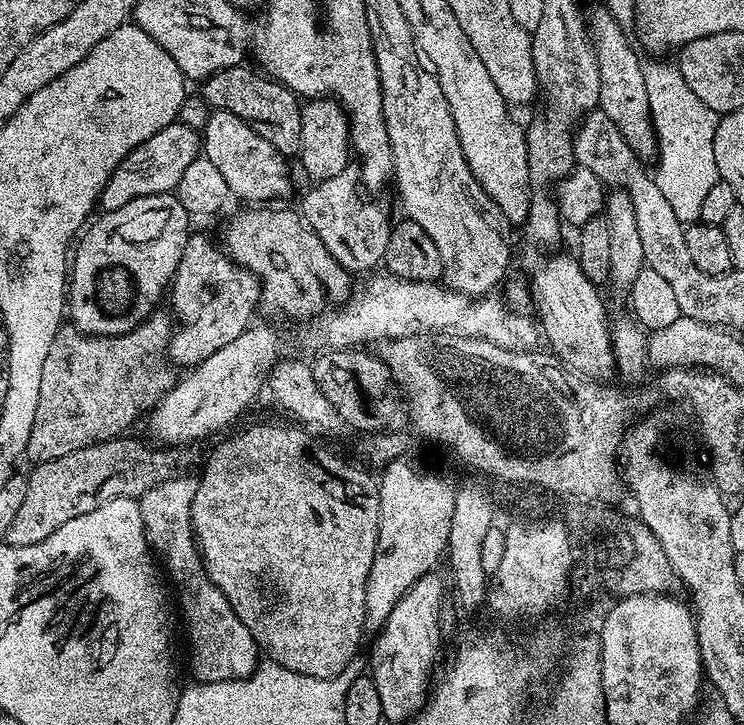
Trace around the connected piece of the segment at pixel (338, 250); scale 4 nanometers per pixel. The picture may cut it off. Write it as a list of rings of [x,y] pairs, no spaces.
[[[346,170],[329,180],[313,183],[311,187],[298,208],[314,234],[322,238],[326,250],[353,274],[379,269],[386,254],[386,242],[390,242],[393,221],[388,220],[387,210],[378,201],[363,196],[365,193],[357,173]]]

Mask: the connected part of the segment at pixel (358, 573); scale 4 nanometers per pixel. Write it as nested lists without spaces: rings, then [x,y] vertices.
[[[252,424],[249,428],[242,429],[237,436],[232,436],[229,440],[222,441],[221,444],[209,454],[208,465],[205,466],[204,473],[198,476],[199,483],[197,483],[194,502],[192,503],[192,532],[196,536],[196,543],[200,549],[200,557],[204,560],[206,574],[214,582],[214,586],[218,586],[218,590],[222,590],[226,594],[226,598],[230,602],[234,614],[238,614],[238,618],[242,618],[246,630],[250,630],[250,634],[254,634],[261,653],[263,653],[271,663],[286,666],[286,670],[294,670],[298,674],[306,674],[310,678],[334,678],[338,674],[342,674],[342,670],[346,670],[350,666],[350,662],[361,651],[360,639],[366,636],[366,629],[364,627],[364,623],[366,622],[366,582],[370,574],[370,566],[374,562],[374,550],[378,542],[380,485],[375,475],[367,476],[362,469],[351,468],[346,461],[339,460],[332,452],[327,452],[327,450],[315,440],[317,437],[313,435],[311,431],[305,430],[300,426],[296,427],[298,428],[279,428],[276,424]]]

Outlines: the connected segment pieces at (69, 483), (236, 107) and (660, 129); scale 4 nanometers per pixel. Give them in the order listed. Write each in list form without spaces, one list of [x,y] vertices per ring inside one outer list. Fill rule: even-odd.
[[[125,434],[101,440],[89,448],[74,450],[74,454],[35,465],[31,469],[33,472],[27,473],[26,498],[10,530],[6,530],[2,537],[3,543],[10,546],[34,546],[50,538],[58,526],[66,526],[70,518],[90,514],[90,510],[98,510],[98,506],[114,498],[137,499],[147,494],[154,485],[172,479],[177,471],[176,456],[172,453],[175,451],[151,443],[143,444],[130,437]]]
[[[235,64],[233,68],[220,68],[199,85],[199,95],[203,96],[212,110],[223,110],[242,118],[250,130],[262,134],[262,138],[266,138],[266,142],[270,142],[270,146],[274,146],[274,150],[284,157],[299,157],[302,142],[301,101],[279,80],[271,79],[259,71],[256,73],[248,67]]]
[[[652,58],[644,64],[646,98],[650,102],[652,125],[656,131],[657,153],[654,157],[654,179],[662,190],[674,216],[683,224],[697,223],[701,216],[703,199],[720,179],[714,162],[714,134],[718,114],[706,106],[686,86],[682,74],[672,65],[659,64]]]

